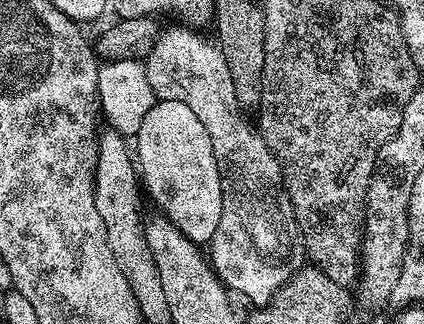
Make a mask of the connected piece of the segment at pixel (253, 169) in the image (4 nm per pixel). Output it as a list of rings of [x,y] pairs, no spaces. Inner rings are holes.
[[[188,27],[158,32],[157,42],[143,59],[154,98],[187,103],[207,127],[221,172],[223,215],[207,256],[218,277],[234,294],[242,293],[254,306],[269,304],[274,295],[307,261],[305,243],[285,189],[281,165],[256,128],[249,126],[235,99],[235,83],[220,49]]]

